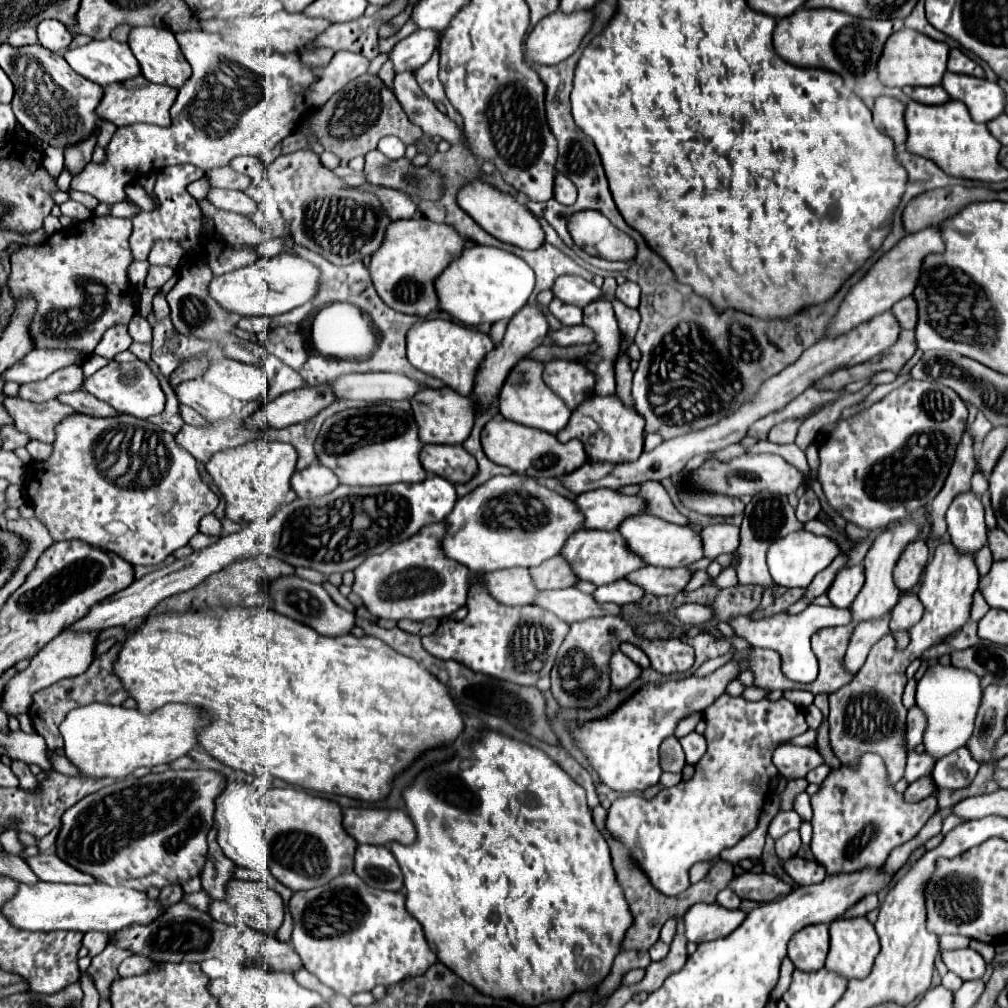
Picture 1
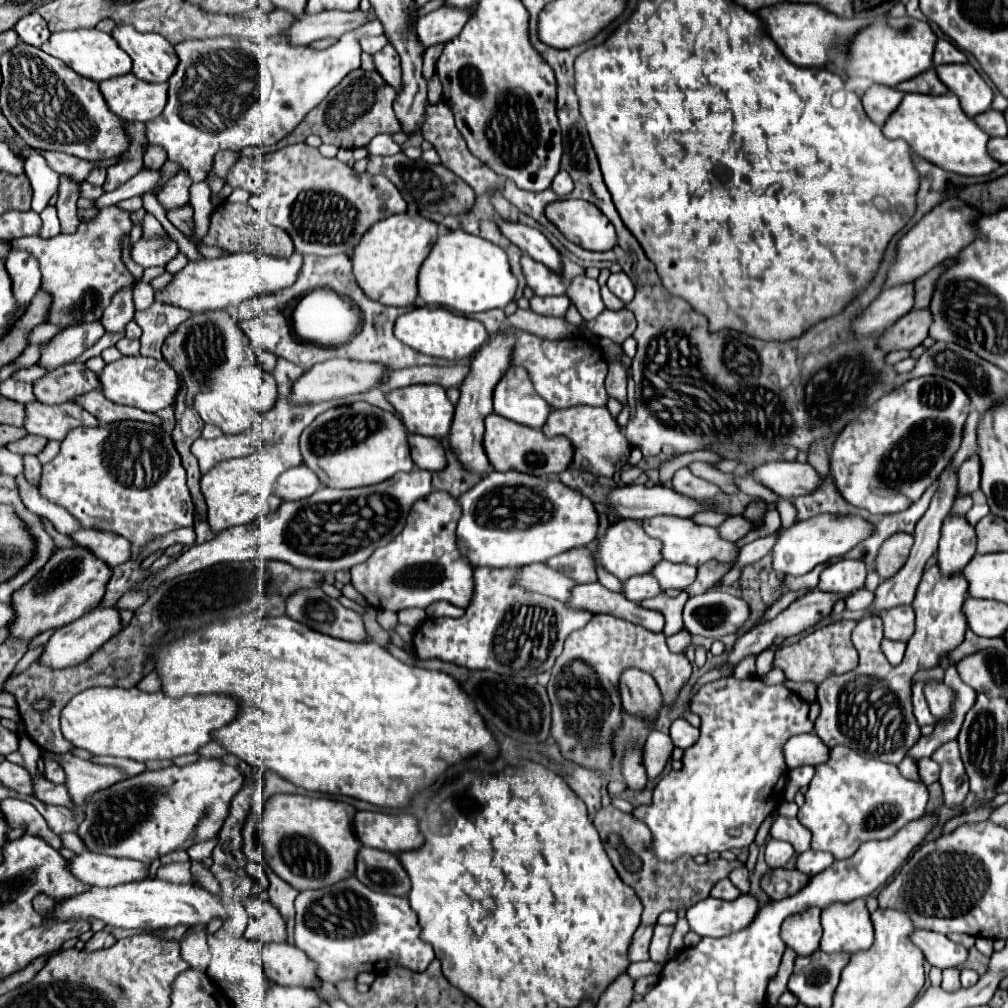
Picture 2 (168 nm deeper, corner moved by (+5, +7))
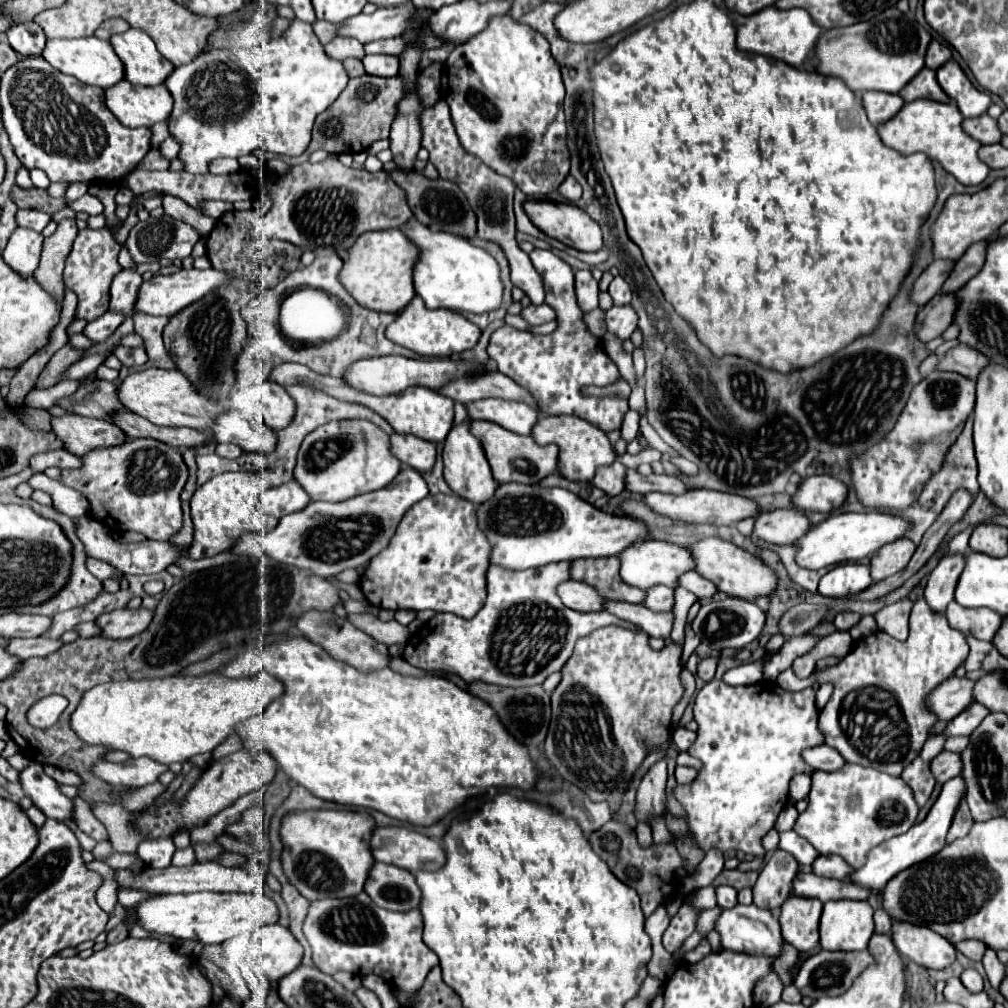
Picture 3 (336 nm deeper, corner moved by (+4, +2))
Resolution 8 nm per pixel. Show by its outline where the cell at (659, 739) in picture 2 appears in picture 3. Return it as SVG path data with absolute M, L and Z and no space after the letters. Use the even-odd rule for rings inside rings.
M657 760L649 772L641 778L637 788L637 820L649 820L649 814L665 812L665 782L667 782L667 762Z

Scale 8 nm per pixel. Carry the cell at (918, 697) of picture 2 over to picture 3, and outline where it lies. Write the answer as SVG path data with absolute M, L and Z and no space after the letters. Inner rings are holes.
M951 676L945 682L941 682L935 690L931 690L925 698L925 706L929 712L933 712L939 720L949 720L955 718L963 706L973 702L971 694L973 682L967 678L957 678Z

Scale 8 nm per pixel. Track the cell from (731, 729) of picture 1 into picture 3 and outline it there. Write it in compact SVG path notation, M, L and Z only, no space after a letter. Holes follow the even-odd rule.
M711 680L699 690L693 704L693 716L699 730L689 754L701 760L701 768L691 784L677 784L673 790L673 796L685 810L683 820L687 822L687 830L695 846L703 852L717 848L719 852L741 850L753 856L765 854L761 838L773 828L777 814L787 804L789 780L799 772L813 772L805 762L801 762L801 750L823 744L821 732L817 730L817 714L815 692L811 688L785 692L779 684L767 680L749 686L729 686L723 680Z

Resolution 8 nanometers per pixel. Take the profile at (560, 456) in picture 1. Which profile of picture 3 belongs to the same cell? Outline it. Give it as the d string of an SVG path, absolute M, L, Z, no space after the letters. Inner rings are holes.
M473 420L471 430L473 430L473 436L477 436L481 440L481 444L485 446L485 454L491 464L493 478L499 484L505 484L505 482L539 484L543 478L547 478L549 474L553 474L557 470L559 448L555 444L539 446L531 436L521 436L521 434L509 432L503 426L495 424L495 422L487 422L487 420Z

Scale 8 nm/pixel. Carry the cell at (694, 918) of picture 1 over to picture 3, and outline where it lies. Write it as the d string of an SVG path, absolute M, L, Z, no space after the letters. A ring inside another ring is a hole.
M737 904L731 910L721 910L719 918L715 920L713 930L721 936L723 948L731 950L745 950L751 954L775 954L779 956L781 952L781 930L779 930L779 920L773 916L773 912L763 910L755 904Z

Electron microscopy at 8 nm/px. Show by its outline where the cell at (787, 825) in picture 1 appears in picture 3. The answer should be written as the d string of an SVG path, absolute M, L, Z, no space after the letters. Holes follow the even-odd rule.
M787 830L787 832L781 832L779 834L779 848L785 850L785 852L791 852L799 864L805 864L805 866L811 866L813 860L819 856L819 852L805 840L801 838L799 834L795 834L793 830Z

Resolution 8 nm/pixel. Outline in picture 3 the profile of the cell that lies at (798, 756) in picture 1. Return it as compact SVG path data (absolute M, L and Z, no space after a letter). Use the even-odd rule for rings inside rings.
M819 744L819 746L803 750L801 758L803 758L803 762L809 768L813 768L813 770L827 770L827 772L839 770L845 764L841 754L837 754L837 750L825 746L825 744Z

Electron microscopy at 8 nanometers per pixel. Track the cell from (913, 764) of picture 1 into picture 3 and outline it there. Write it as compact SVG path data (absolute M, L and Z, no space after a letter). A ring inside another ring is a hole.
M973 702L959 716L949 720L947 728L943 730L943 736L945 738L951 738L951 736L969 736L983 722L983 718L987 714L989 714L989 710L985 710L985 706Z

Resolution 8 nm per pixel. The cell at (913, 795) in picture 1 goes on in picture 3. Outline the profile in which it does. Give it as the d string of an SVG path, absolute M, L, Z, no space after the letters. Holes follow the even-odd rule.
M941 752L937 754L933 760L931 760L931 772L935 776L937 782L947 782L955 776L961 774L961 760L959 760L959 754L953 754L953 752Z

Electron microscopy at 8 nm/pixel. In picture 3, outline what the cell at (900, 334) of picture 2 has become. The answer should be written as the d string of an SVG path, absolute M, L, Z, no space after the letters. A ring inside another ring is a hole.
M937 294L919 310L913 326L913 334L921 342L939 338L953 322L955 308L957 308L957 302L953 302L953 294Z

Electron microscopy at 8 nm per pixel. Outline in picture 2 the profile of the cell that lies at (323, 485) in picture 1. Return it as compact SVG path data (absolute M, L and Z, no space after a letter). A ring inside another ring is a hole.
M298 465L284 471L278 477L274 485L274 495L280 497L282 501L298 501L310 497L318 489L320 489L320 481L316 473L312 473L312 469L308 469L306 465Z

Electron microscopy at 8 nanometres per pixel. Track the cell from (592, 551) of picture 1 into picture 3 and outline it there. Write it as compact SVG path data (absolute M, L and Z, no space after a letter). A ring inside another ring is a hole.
M651 538L633 542L625 550L621 550L617 558L621 560L623 582L627 582L629 586L641 588L641 590L647 590L649 586L657 586L657 584L677 588L677 578L681 576L681 572L693 568L693 558L691 554L687 554L685 548L671 544L671 542L663 542L663 540L651 540Z

